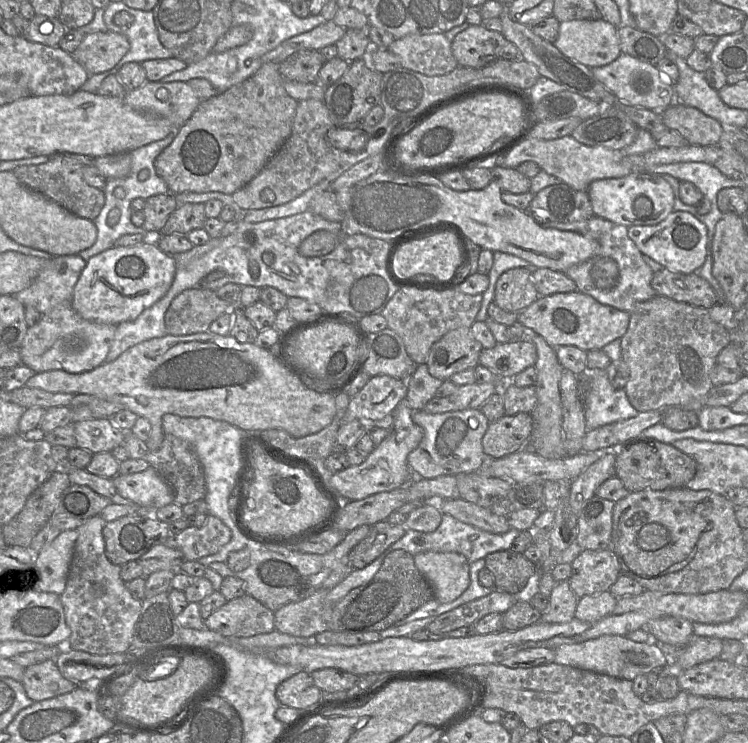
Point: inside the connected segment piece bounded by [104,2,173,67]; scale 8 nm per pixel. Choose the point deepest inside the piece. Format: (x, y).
(142, 34)

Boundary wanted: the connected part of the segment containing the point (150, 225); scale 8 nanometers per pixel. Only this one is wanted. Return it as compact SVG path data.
M171 193L158 194L145 200L143 212L143 228L150 234L161 235L161 229L167 218L178 207L174 195Z

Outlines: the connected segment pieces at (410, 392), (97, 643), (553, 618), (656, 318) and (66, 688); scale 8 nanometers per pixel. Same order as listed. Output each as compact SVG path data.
M419 364L408 377L405 402L413 410L423 410L424 406L435 397L443 380L431 376L426 364Z
M94 516L76 529L78 537L66 588L60 595L65 621L71 630L66 649L96 655L126 653L141 611L141 601L132 597L121 579L121 566L111 563L106 556L103 538L106 523L102 517Z
M568 580L556 583L549 596L549 607L541 614L541 621L546 623L570 622L575 618L578 600Z
M656 295L635 305L630 313L628 329L619 340L621 359L630 369L630 377L624 390L631 405L640 413L682 406L706 395L714 387L711 372L716 359L731 343L732 333L715 322L708 309Z
M54 660L26 667L21 683L28 697L34 702L69 693L77 687L62 676Z

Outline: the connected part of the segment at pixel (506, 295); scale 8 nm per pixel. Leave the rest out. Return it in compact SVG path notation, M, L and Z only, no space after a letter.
M524 267L512 268L497 280L493 302L509 312L521 312L539 298L532 272Z

